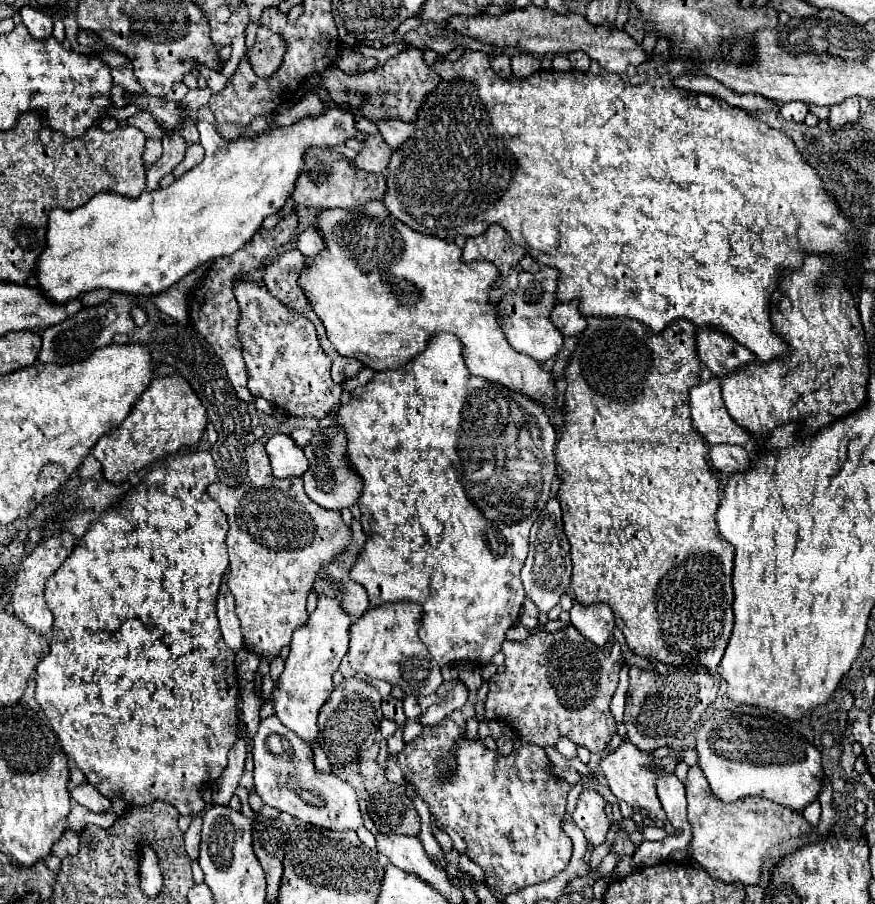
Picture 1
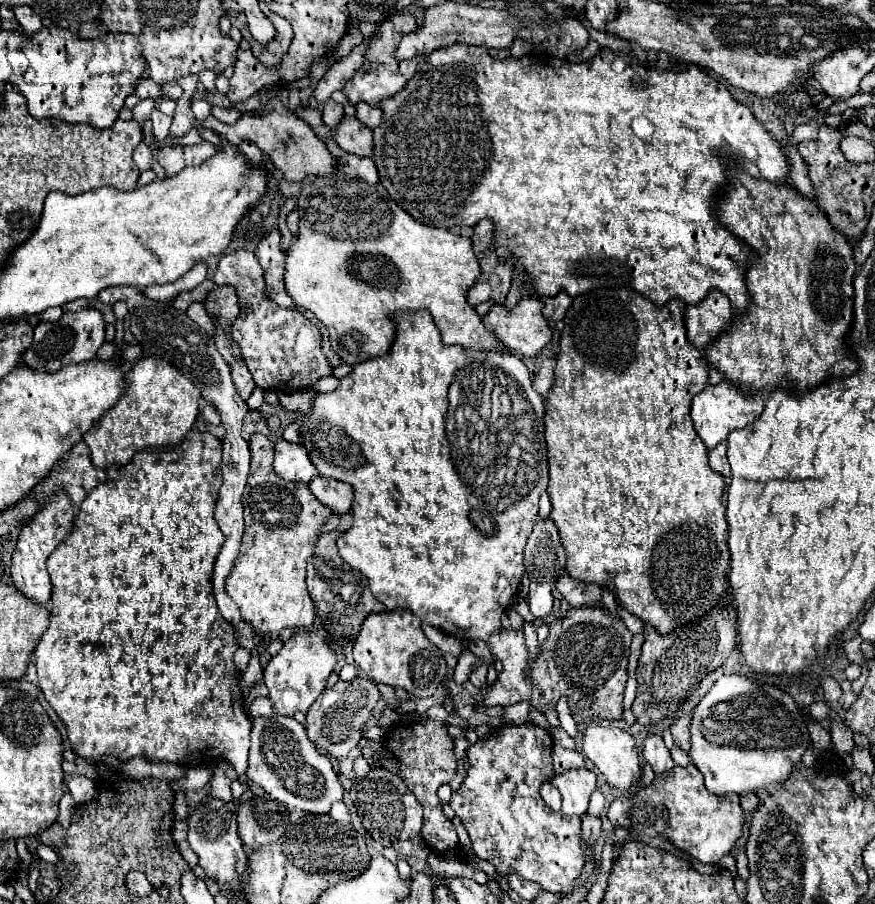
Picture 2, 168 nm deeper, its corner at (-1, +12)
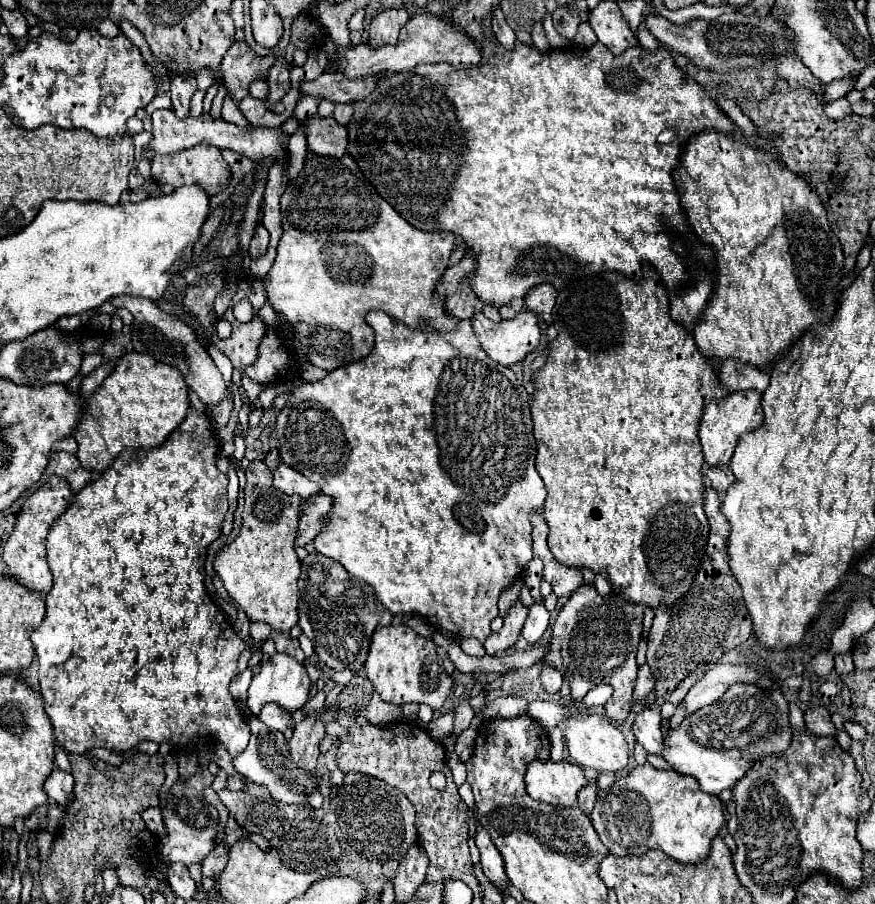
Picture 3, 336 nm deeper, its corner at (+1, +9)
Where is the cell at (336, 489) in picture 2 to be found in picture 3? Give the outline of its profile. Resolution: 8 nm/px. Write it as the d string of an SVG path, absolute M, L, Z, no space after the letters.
M319 492L315 496L309 496L305 510L301 510L299 516L299 534L297 534L297 546L307 546L325 526L325 516L329 516L333 506L331 496Z

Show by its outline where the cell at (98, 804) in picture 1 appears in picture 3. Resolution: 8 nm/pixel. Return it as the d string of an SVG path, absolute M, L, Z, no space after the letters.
M53 770L51 776L45 780L45 792L57 804L69 806L71 800L75 800L75 778L67 772Z

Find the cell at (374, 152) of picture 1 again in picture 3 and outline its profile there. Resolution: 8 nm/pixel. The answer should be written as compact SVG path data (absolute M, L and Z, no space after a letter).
M317 114L307 120L309 148L319 156L341 158L347 154L347 128L337 124L335 118L319 118Z

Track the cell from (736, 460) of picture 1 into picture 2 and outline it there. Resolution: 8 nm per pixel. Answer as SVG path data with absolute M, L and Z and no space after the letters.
M725 441L709 453L709 465L711 465L713 471L721 473L723 477L731 477L731 469L729 469L729 461L727 461L727 443Z

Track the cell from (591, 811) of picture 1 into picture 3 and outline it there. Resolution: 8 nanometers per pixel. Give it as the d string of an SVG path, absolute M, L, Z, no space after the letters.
M535 760L527 766L525 784L533 800L569 808L577 806L577 794L585 786L585 774L573 762Z

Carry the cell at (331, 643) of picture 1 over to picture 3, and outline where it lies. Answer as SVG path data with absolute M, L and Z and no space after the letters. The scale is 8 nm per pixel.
M275 654L267 662L263 662L259 672L253 676L253 682L249 686L247 706L251 708L253 714L259 714L261 708L269 702L279 704L283 710L289 712L303 710L303 706L309 702L309 690L311 690L311 678L307 676L305 666L289 654Z

